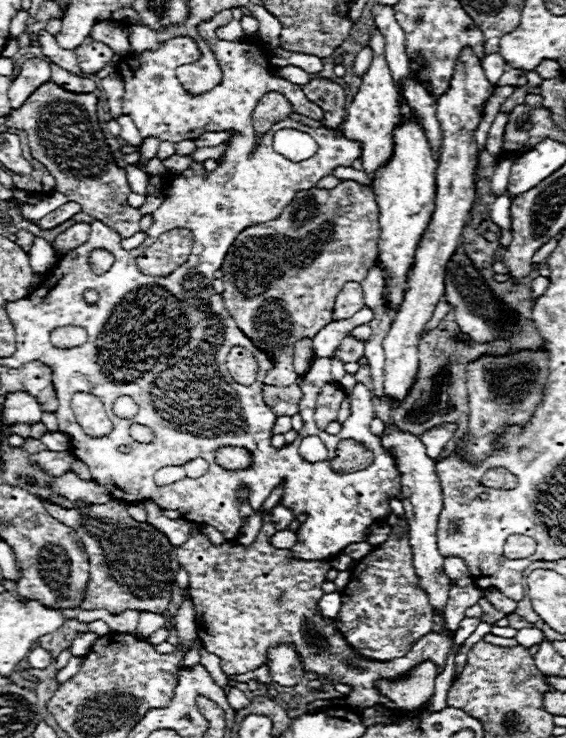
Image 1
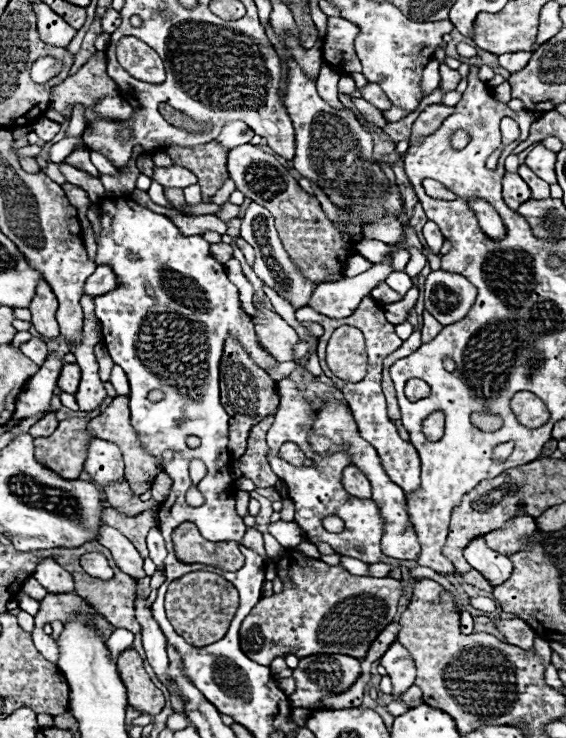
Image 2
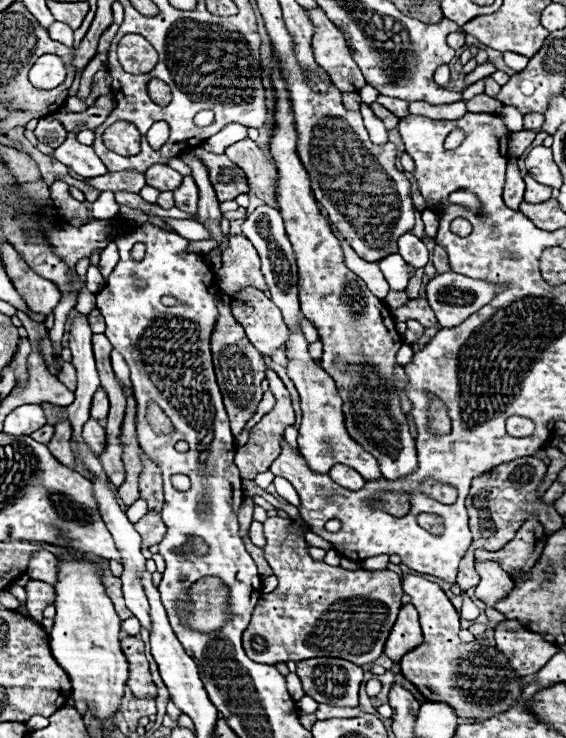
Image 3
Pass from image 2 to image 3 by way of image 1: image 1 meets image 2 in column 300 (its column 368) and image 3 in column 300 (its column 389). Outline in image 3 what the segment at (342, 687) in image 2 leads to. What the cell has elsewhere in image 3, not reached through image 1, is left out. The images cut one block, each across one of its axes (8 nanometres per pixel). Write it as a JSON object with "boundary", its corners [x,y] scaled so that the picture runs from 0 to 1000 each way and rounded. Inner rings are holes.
{"boundary":[[[555,892],[523,897],[537,938],[583,957],[633,957],[643,908],[604,892]]]}

